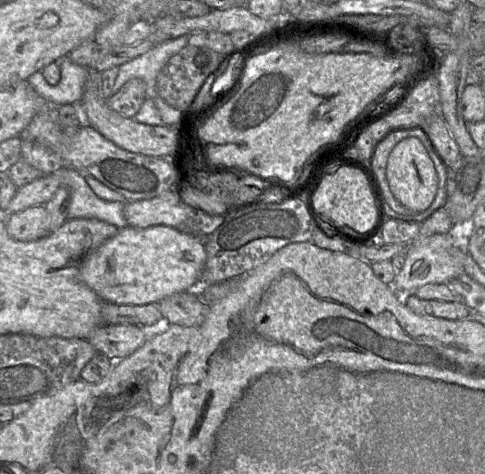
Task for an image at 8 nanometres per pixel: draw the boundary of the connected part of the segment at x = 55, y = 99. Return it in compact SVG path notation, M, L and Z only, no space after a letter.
M68 55L59 58L55 62L61 72L58 84L50 85L44 78L42 71L33 73L27 79L28 83L39 95L57 107L79 102L82 98L90 69L74 63Z

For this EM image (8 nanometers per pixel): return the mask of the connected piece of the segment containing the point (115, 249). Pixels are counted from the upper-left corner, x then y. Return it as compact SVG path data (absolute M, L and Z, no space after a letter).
M165 225L144 229L126 226L84 260L81 279L102 301L128 305L158 303L165 297L198 289L206 257L199 236Z

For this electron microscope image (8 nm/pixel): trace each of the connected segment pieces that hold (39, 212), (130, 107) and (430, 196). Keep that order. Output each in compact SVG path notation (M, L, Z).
M44 205L29 207L6 217L9 236L17 241L28 242L49 234L49 215Z
M133 78L127 81L106 102L109 108L120 115L134 118L146 99L145 83L141 79Z
M407 137L398 142L389 154L386 179L394 197L411 212L423 212L435 199L438 177L434 163L425 146L416 137Z

